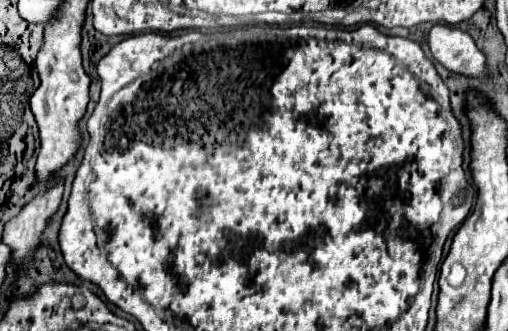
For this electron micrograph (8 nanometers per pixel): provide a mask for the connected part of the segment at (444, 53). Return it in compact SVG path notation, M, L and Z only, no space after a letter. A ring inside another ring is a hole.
M433 25L429 31L429 49L447 69L469 77L487 75L485 55L475 47L467 31L453 25Z

